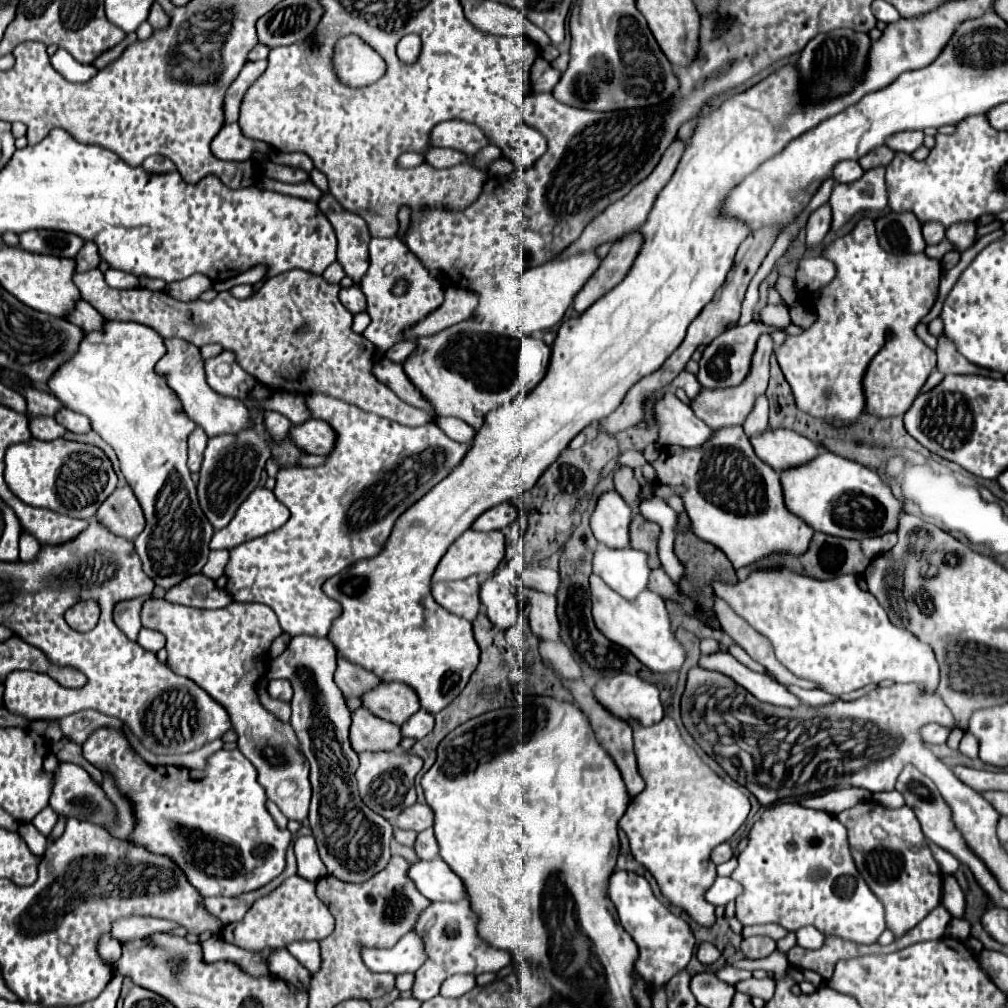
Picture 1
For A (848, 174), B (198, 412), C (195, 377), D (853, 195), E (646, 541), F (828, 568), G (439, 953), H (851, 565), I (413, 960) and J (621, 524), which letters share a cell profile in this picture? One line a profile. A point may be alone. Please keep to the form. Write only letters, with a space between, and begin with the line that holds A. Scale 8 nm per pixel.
A
B C
D
E
F H
G
I
J

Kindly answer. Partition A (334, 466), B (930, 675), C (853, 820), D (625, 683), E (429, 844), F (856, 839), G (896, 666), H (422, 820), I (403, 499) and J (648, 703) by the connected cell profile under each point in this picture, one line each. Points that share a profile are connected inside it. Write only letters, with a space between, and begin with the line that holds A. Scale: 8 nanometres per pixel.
A I
B G
C F
D J
E
H

